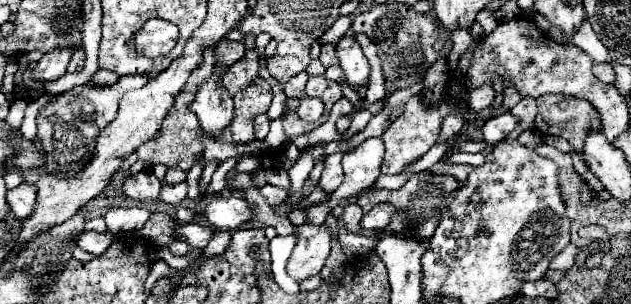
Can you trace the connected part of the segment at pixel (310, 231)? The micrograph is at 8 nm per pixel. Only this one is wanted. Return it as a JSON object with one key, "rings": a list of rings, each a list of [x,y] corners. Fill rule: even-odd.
{"rings":[[[323,223],[323,225],[299,225],[295,229],[297,245],[289,257],[287,263],[287,273],[301,283],[303,279],[317,275],[323,265],[327,255],[331,253],[333,241],[339,241],[333,231]]]}

